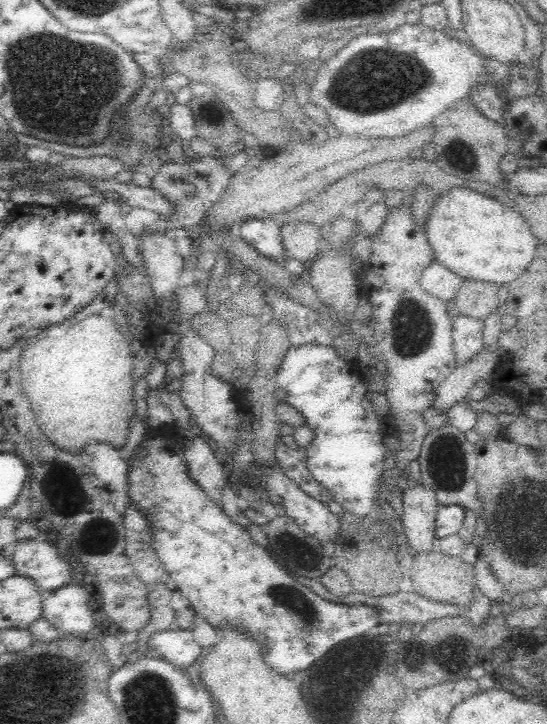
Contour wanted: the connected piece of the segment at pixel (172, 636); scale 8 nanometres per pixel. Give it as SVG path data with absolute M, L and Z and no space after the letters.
M170 628L152 634L147 642L149 654L154 654L176 666L190 666L201 652L189 629Z

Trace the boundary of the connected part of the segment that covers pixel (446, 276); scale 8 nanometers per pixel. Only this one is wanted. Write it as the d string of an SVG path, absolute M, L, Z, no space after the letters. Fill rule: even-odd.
M432 261L423 271L420 277L420 285L424 290L430 292L432 296L453 303L454 296L458 294L462 278L454 274L450 269L438 261Z

